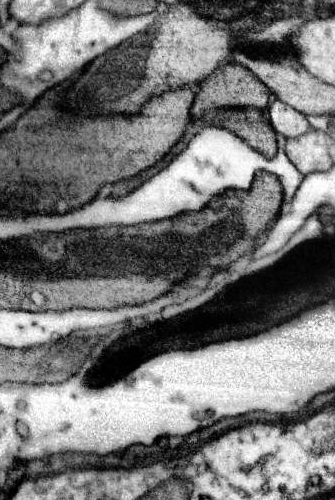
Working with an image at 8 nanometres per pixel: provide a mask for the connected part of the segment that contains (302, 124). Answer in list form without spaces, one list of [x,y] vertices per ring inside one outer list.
[[[272,99],[268,105],[268,117],[276,133],[282,133],[284,137],[298,137],[310,129],[310,123],[302,113],[298,113],[294,107],[286,105],[284,101]]]

